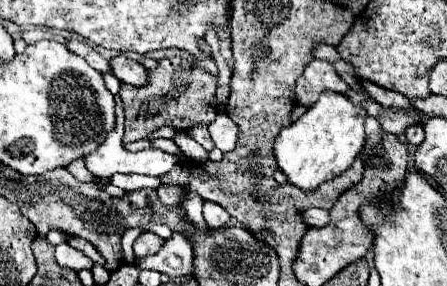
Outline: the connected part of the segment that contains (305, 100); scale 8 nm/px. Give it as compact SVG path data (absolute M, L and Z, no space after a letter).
M312 60L302 72L302 76L296 80L296 100L298 104L310 108L318 100L318 96L326 90L344 94L348 90L348 84L338 76L332 64Z

